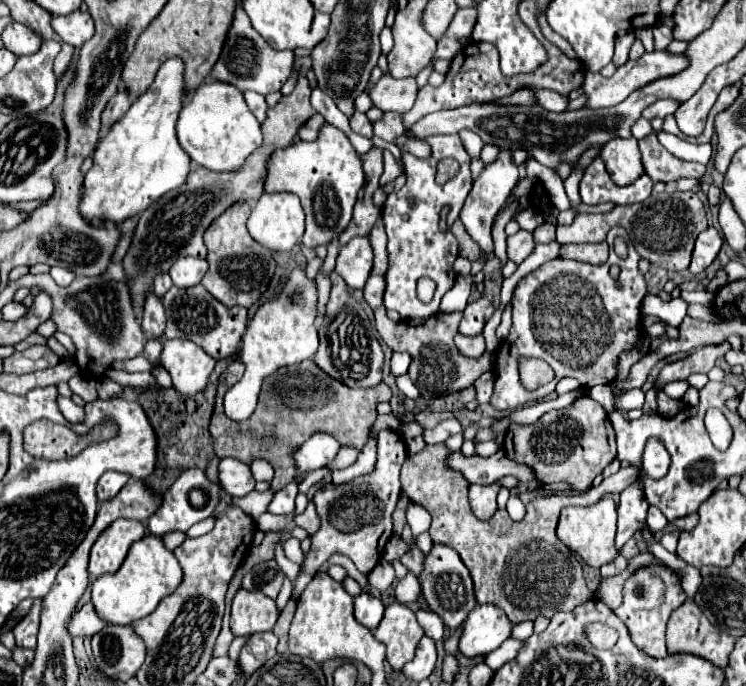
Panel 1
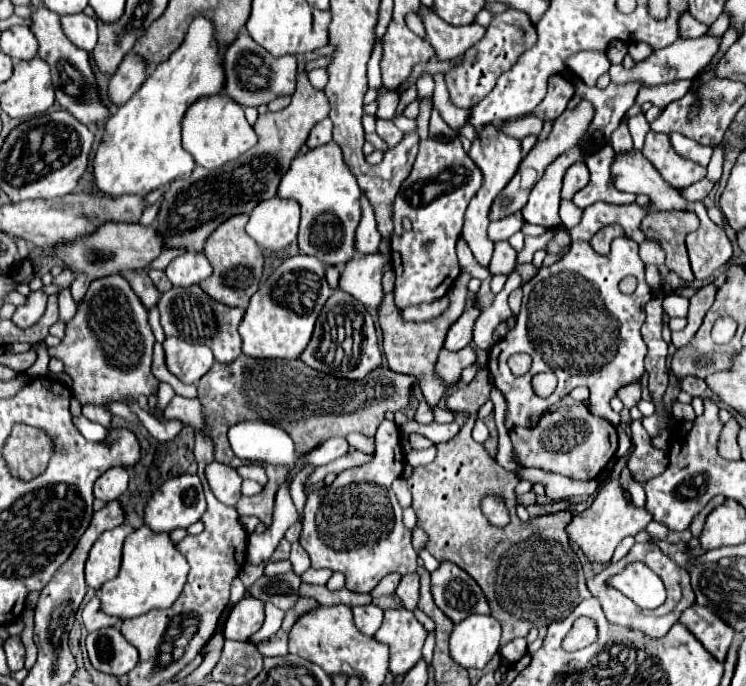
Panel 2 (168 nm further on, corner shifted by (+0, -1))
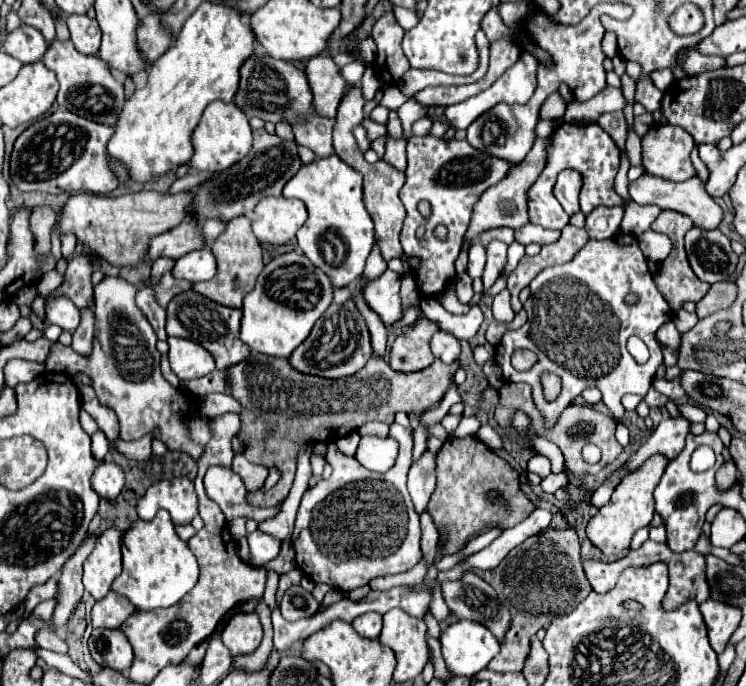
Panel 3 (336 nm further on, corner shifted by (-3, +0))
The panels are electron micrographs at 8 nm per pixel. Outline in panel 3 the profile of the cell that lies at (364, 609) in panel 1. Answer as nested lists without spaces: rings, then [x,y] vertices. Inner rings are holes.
[[[365,613],[365,615],[359,615],[351,625],[359,635],[369,637],[369,639],[377,639],[381,633],[383,617],[379,613]]]

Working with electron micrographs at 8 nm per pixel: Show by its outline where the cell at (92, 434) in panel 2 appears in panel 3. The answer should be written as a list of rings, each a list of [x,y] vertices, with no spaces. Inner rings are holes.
[[[103,431],[93,433],[93,435],[91,435],[91,441],[93,441],[93,445],[91,445],[93,455],[95,455],[97,459],[103,459],[103,457],[107,455],[107,451],[109,451],[109,441],[107,441],[107,437],[103,437]]]

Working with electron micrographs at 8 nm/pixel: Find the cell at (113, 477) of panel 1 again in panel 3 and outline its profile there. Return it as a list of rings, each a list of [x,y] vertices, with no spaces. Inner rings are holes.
[[[103,463],[91,477],[91,485],[99,497],[115,499],[125,485],[123,469],[117,463]]]

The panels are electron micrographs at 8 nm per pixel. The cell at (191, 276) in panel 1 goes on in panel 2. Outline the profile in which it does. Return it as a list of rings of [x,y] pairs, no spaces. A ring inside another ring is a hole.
[[[186,252],[174,258],[166,268],[166,276],[174,286],[192,286],[208,278],[210,274],[212,274],[212,266],[208,258],[200,252]]]

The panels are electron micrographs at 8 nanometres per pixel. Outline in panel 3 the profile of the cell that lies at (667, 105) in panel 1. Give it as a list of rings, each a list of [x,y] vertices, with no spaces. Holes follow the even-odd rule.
[[[613,111],[613,113],[603,113],[603,117],[597,121],[619,145],[619,149],[623,149],[625,141],[627,141],[627,121],[623,111]]]

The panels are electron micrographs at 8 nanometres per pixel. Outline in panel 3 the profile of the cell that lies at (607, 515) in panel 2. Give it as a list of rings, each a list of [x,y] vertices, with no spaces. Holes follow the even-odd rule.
[[[651,455],[635,473],[627,475],[619,487],[613,491],[613,497],[607,505],[603,505],[587,523],[587,537],[589,541],[601,549],[603,555],[623,555],[629,549],[631,537],[637,529],[647,527],[655,515],[655,501],[653,501],[653,489],[657,487],[665,467],[667,459],[663,455]]]

